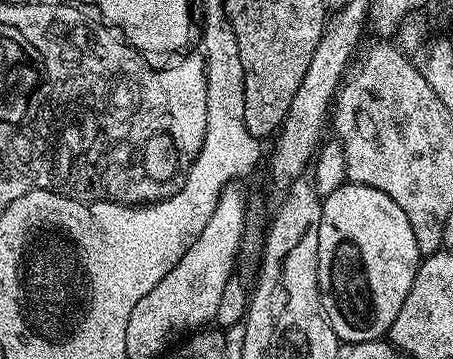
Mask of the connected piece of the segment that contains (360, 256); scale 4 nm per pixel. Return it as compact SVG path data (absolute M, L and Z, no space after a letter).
M344 183L329 193L322 205L317 281L323 315L343 343L382 340L405 305L421 262L413 225L393 197L360 183Z

